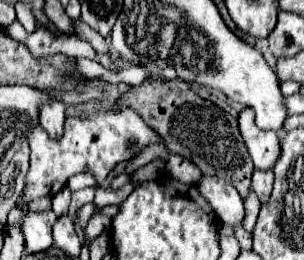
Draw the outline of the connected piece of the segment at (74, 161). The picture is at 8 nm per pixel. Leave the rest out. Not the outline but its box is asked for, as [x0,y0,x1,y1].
[22,108,160,206]

